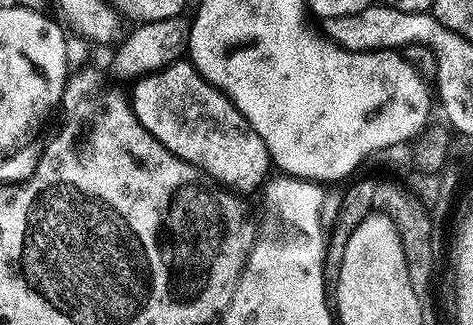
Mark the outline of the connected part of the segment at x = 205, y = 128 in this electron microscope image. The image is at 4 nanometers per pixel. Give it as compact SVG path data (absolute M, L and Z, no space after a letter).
M181 60L170 66L163 66L153 74L135 79L133 86L136 87L130 90L130 101L134 116L138 116L142 128L146 128L146 132L153 134L163 146L170 148L174 156L200 167L213 182L240 196L248 196L251 190L260 190L265 185L269 177L270 159L266 144L262 144L262 136L254 132L254 128L245 120L242 112L238 112L236 105L219 88L211 86L198 73L191 61Z

